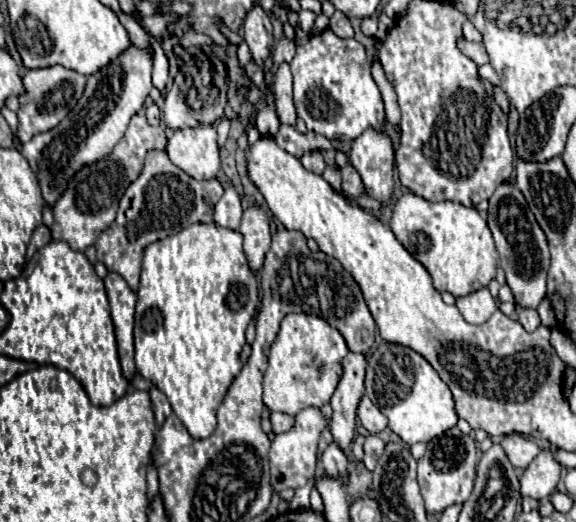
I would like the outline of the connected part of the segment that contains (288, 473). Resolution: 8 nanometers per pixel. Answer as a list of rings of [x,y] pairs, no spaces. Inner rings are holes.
[[[304,408],[300,416],[296,416],[296,424],[290,432],[278,434],[272,440],[270,448],[270,484],[276,492],[286,488],[300,488],[304,486],[316,472],[316,452],[318,452],[318,438],[320,432],[326,428],[326,420],[322,418],[318,408]]]

